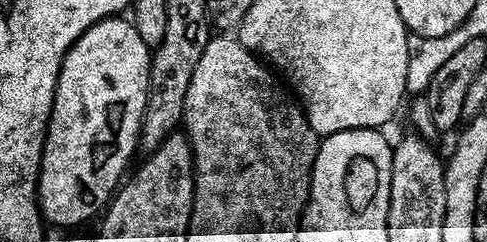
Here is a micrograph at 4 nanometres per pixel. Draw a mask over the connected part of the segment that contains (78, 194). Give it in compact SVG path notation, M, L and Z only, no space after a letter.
M115 16L92 24L92 28L84 31L62 58L38 173L38 208L49 225L51 222L54 226L78 226L93 214L101 215L123 181L127 173L126 165L134 150L139 149L138 134L142 131L148 96L152 50L144 44L144 40L140 40L133 21L126 19L125 22L124 19Z

